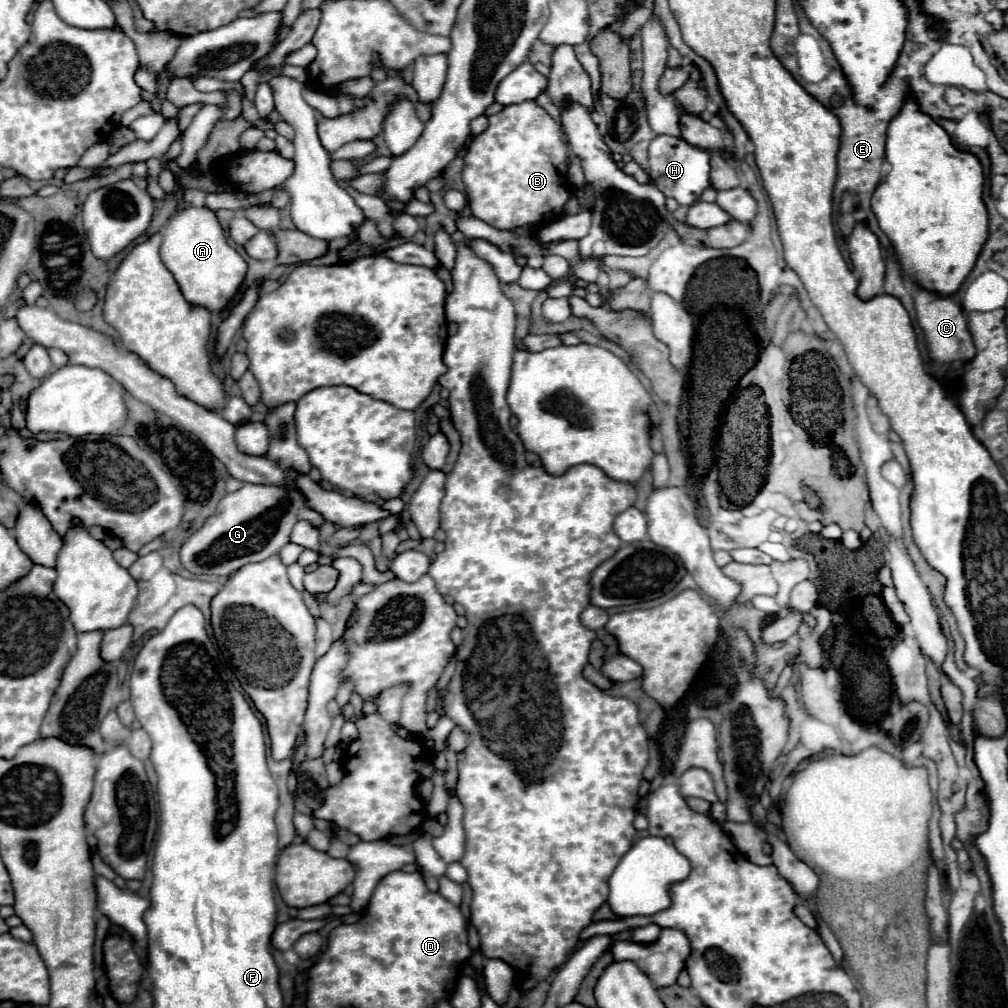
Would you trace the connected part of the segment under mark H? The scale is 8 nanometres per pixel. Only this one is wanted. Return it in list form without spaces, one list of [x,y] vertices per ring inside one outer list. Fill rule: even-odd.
[[[657,135],[649,145],[649,177],[667,199],[675,199],[679,205],[689,207],[697,203],[701,193],[709,187],[709,157],[711,153],[695,149],[683,139]]]

